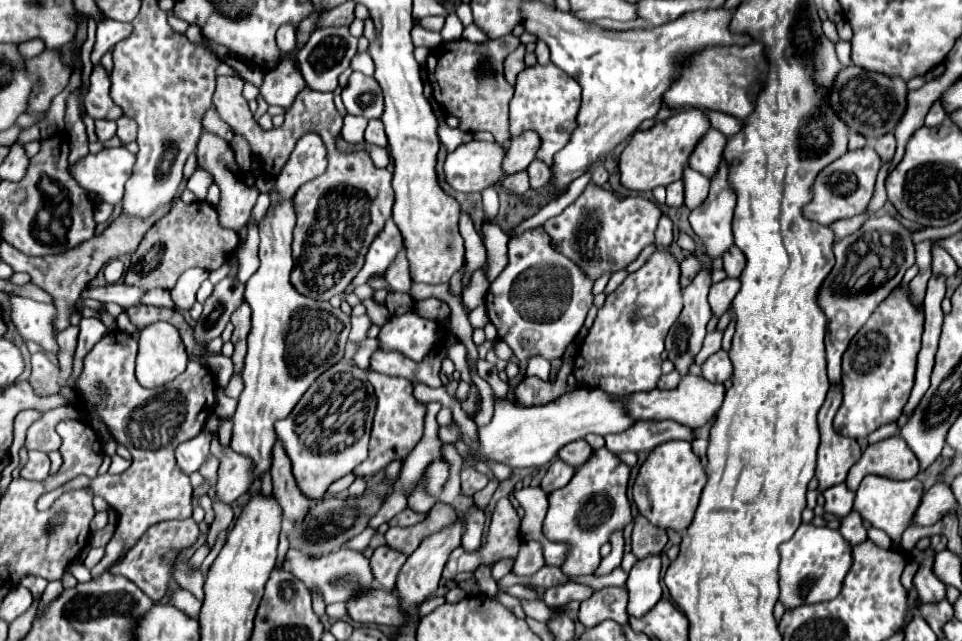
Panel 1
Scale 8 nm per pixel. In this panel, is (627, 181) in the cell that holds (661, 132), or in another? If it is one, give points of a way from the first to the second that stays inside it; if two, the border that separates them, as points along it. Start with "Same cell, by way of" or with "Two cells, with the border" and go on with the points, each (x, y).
Same cell, by way of (636, 150)

